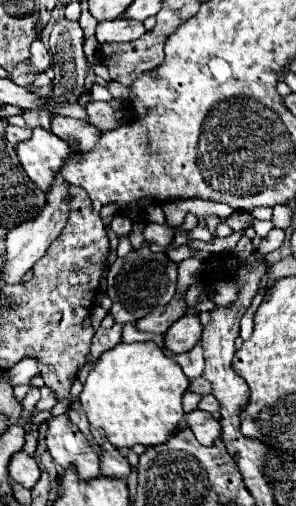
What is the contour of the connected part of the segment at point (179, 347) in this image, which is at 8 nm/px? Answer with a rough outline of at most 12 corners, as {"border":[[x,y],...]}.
{"border":[[186,313],[164,333],[172,353],[190,351],[202,337],[200,319]]}

